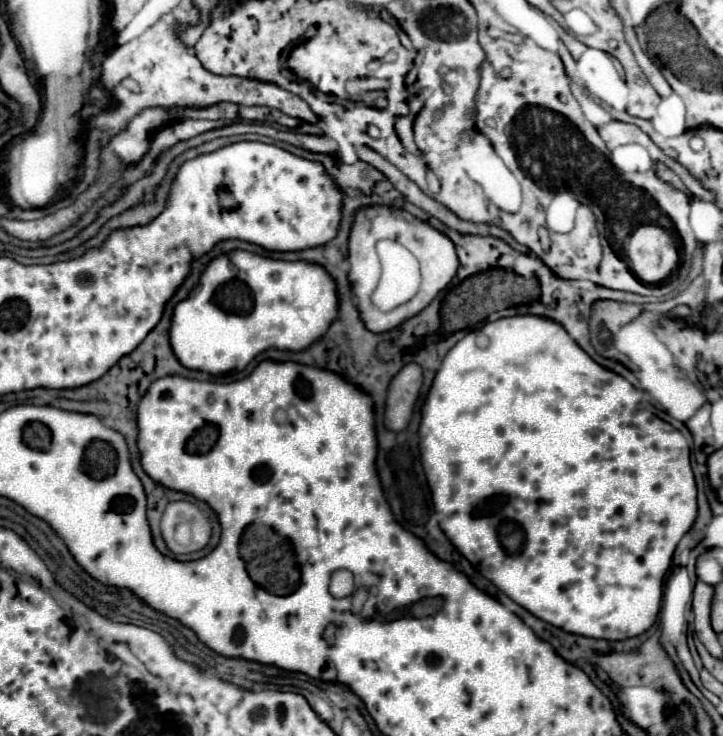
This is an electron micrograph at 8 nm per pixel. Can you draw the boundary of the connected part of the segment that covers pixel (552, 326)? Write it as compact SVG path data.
M516 315L486 323L460 339L446 357L424 401L422 423L418 429L422 465L432 489L432 503L442 531L486 579L538 619L574 635L606 641L624 641L646 633L660 613L664 575L672 565L674 549L690 531L698 515L690 441L670 423L650 413L640 403L640 391L630 385L630 381L598 365L560 323L548 317Z

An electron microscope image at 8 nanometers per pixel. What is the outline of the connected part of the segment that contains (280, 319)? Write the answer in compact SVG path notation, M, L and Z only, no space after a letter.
M236 249L228 255L214 257L202 271L192 293L184 301L176 303L168 337L174 355L184 367L220 375L228 371L242 371L258 353L266 351L268 347L286 351L306 349L328 331L336 317L336 309L336 285L320 265L308 261L280 261Z

